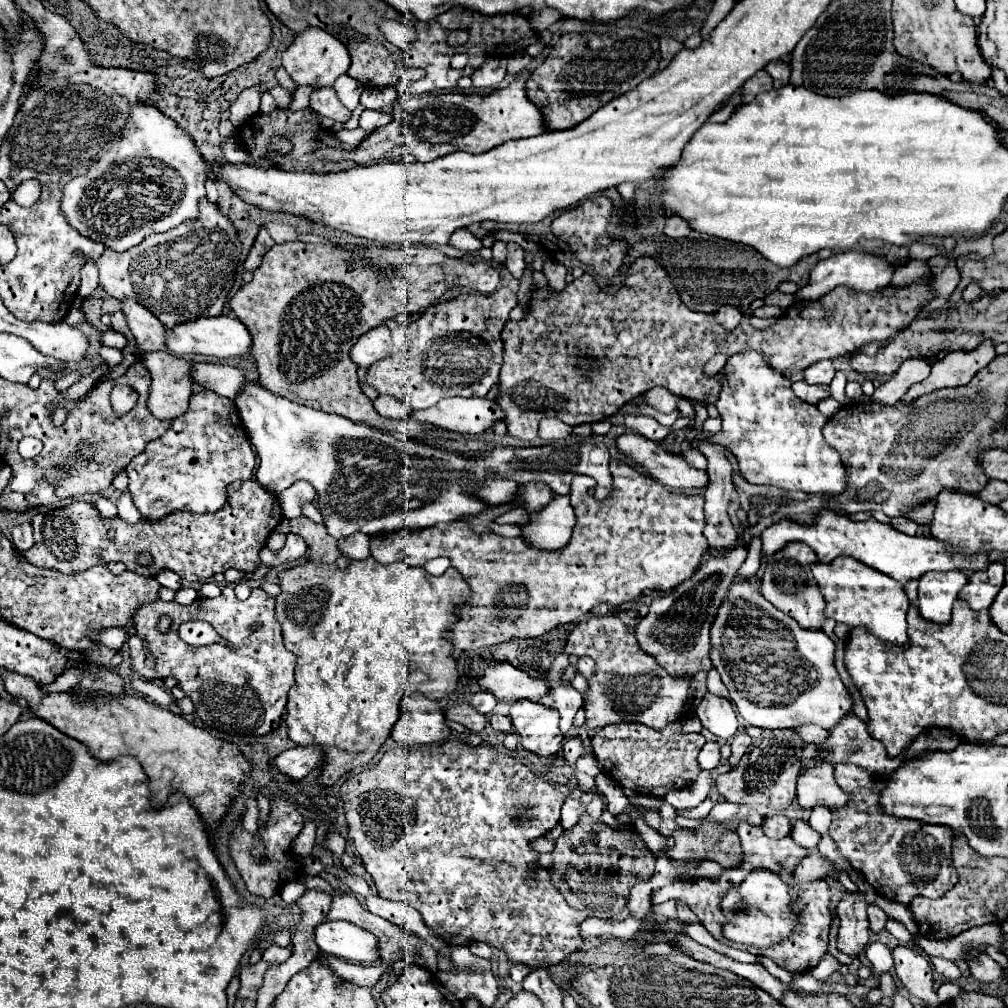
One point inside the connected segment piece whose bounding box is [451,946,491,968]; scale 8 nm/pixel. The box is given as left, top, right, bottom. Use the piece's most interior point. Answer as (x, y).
(459, 954)

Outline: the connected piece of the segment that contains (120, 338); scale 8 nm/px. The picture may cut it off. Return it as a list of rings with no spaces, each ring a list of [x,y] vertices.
[[[116,331],[100,332],[100,338],[104,345],[123,350],[127,345],[127,339],[124,335]]]

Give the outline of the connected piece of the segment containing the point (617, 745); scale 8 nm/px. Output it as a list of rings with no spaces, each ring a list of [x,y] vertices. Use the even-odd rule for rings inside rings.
[[[611,724],[607,728],[599,728],[591,738],[591,746],[603,766],[603,774],[611,776],[617,784],[635,794],[651,794],[657,798],[663,798],[669,790],[681,790],[695,782],[701,772],[697,754],[705,742],[707,740],[701,734],[673,734],[667,738],[645,724]]]

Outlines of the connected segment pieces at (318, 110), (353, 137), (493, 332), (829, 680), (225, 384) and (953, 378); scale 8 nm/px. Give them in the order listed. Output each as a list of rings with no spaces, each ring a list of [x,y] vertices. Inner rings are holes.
[[[317,88],[311,94],[311,110],[319,116],[331,118],[335,122],[347,122],[351,116],[351,110],[341,104],[333,88]]]
[[[355,128],[355,130],[341,130],[341,132],[337,132],[339,140],[341,140],[341,142],[347,142],[347,144],[351,144],[351,146],[357,146],[367,134],[369,134],[369,132],[361,130],[361,128]]]
[[[501,286],[493,296],[483,294],[459,294],[453,300],[429,306],[419,320],[409,324],[407,338],[409,348],[405,352],[393,354],[387,360],[375,362],[367,370],[365,382],[373,386],[379,394],[395,396],[399,402],[413,410],[425,410],[437,404],[441,398],[449,396],[487,396],[489,388],[499,380],[499,370],[503,364],[503,340],[501,330],[509,320],[509,312],[517,306],[517,296]]]
[[[735,584],[729,588],[711,624],[709,656],[747,726],[785,730],[817,724],[831,730],[853,708],[833,666],[833,640],[821,630],[801,628],[791,616],[763,600],[755,586]]]
[[[197,362],[191,364],[191,380],[219,396],[227,396],[235,400],[239,390],[243,390],[243,384],[247,384],[247,378],[241,370],[227,366],[227,364],[211,364],[211,362]]]
[[[985,340],[977,350],[971,350],[971,352],[951,352],[945,358],[937,360],[933,364],[933,368],[931,368],[929,378],[919,382],[919,384],[913,384],[903,394],[901,402],[905,406],[909,406],[917,398],[921,398],[925,394],[931,394],[935,390],[965,386],[993,358],[995,358],[995,350],[993,350],[993,342],[991,340]]]

